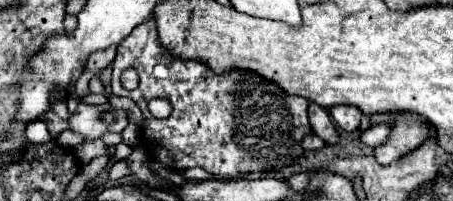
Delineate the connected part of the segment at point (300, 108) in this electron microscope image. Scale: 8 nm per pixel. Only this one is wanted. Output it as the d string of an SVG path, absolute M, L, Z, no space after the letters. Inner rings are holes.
M153 16L133 28L119 44L117 58L113 60L111 94L127 96L141 108L141 140L155 162L179 172L199 166L221 180L239 178L241 174L251 172L279 170L299 162L303 158L301 140L311 132L307 98L289 96L275 82L265 80L251 70L235 68L215 74L205 62L181 60L167 54L167 48L159 42ZM155 64L165 64L169 68L165 80L153 76ZM127 68L135 68L139 74L139 86L135 90L125 90L121 84L121 74ZM151 98L169 100L173 106L171 116L165 120L151 116L147 110Z

